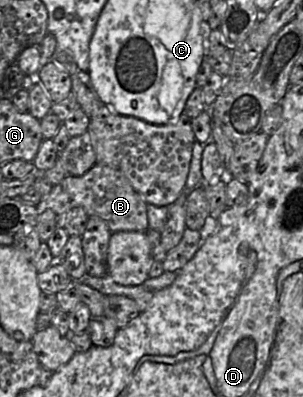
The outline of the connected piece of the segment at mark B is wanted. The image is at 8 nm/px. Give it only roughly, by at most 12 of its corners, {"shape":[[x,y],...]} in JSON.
{"shape":[[96,163],[42,197],[59,218],[74,207],[111,232],[145,232],[147,203],[126,176]]}

